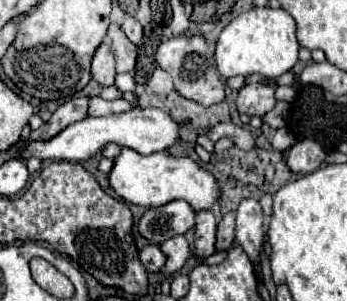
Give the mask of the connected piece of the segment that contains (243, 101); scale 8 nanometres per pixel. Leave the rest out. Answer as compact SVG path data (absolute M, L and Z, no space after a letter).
M250 83L238 91L236 107L240 113L246 113L250 117L254 115L264 117L268 111L274 109L274 105L276 105L276 99L274 99L274 89L270 85Z

